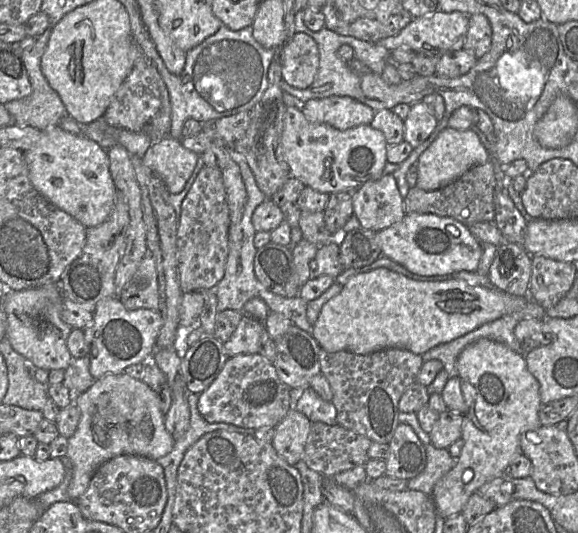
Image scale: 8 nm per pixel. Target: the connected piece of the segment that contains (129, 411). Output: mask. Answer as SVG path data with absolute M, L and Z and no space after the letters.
M108 374L76 399L80 410L78 426L67 439L67 456L73 464L73 476L68 486L71 500L79 498L100 465L119 455L130 454L156 460L171 452L175 441L165 428L158 395L143 380L121 374Z

